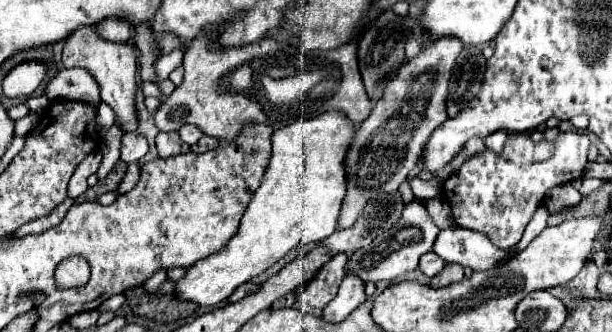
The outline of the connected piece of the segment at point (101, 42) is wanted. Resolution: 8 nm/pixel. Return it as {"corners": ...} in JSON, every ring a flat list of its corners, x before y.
{"corners":[[89,24,85,28,79,26,65,40,63,66,65,68,79,66,79,68,85,68,87,72,91,72,93,78,101,86,101,100,115,110,117,122,123,124,123,130,131,132,137,128,137,118,135,118,135,108,133,108,135,90,137,90,137,80,135,80,137,78,137,56,135,56,133,44,105,40,99,34,97,24]]}

